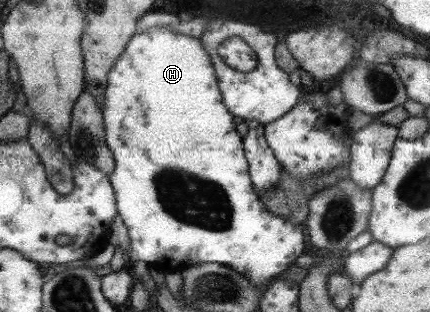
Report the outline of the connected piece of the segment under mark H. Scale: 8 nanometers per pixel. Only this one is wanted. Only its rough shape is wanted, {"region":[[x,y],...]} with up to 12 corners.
{"region":[[171,28],[110,72],[125,253],[261,287],[305,223],[258,198],[213,57]]}

